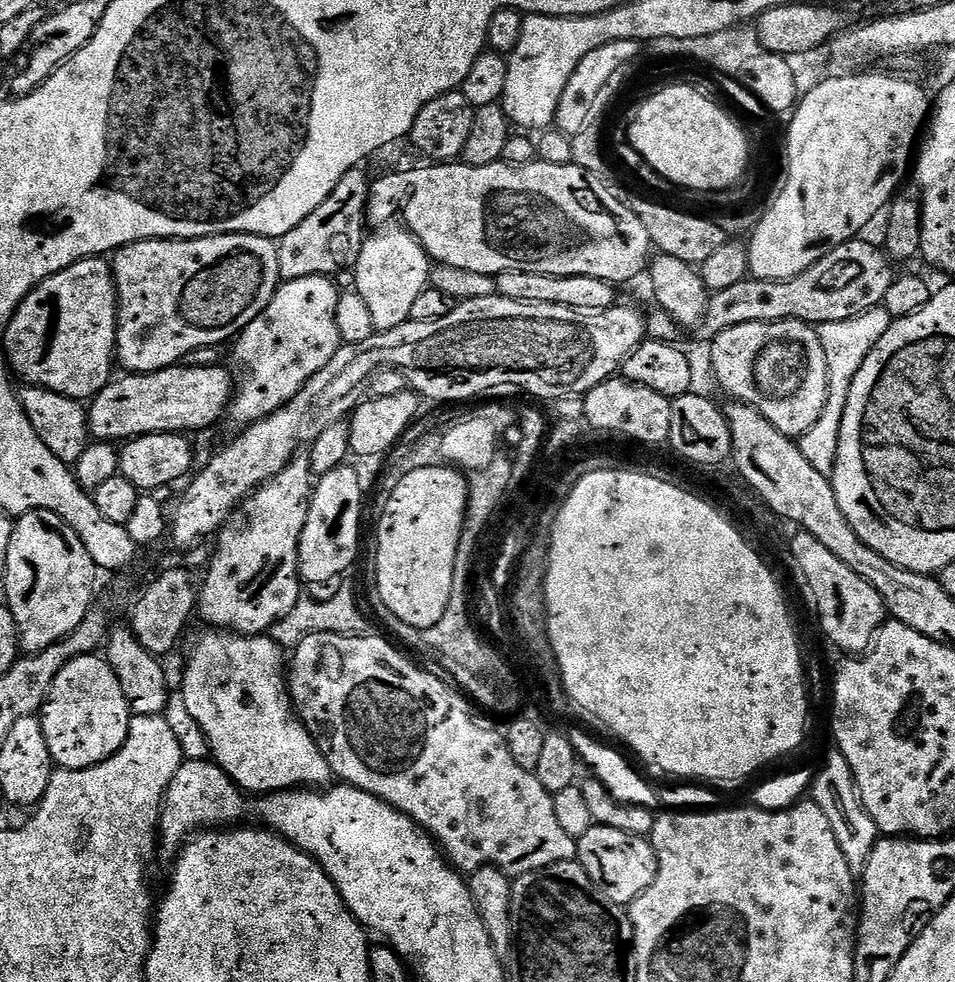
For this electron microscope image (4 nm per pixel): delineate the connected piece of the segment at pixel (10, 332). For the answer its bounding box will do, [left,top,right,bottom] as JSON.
[2,258,116,402]

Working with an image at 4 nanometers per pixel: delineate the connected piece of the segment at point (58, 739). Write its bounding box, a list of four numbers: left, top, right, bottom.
[39,654,133,773]

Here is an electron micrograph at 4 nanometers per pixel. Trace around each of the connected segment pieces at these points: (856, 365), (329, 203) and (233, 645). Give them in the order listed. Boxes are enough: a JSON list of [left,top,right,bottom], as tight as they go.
[[798,308,893,474],[278,167,372,281],[182,626,333,793]]

